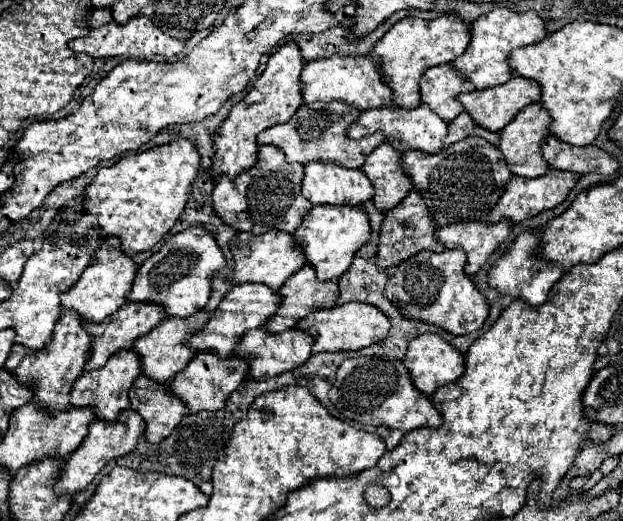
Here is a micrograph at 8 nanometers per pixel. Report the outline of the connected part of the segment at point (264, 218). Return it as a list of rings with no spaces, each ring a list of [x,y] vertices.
[[[262,145],[258,151],[258,161],[254,167],[240,173],[236,179],[222,175],[212,191],[212,207],[216,215],[234,227],[236,231],[248,233],[264,233],[272,229],[280,229],[286,233],[294,233],[300,225],[302,217],[312,209],[312,203],[304,199],[300,193],[304,177],[304,165],[300,163],[286,163],[284,153],[278,147]]]

